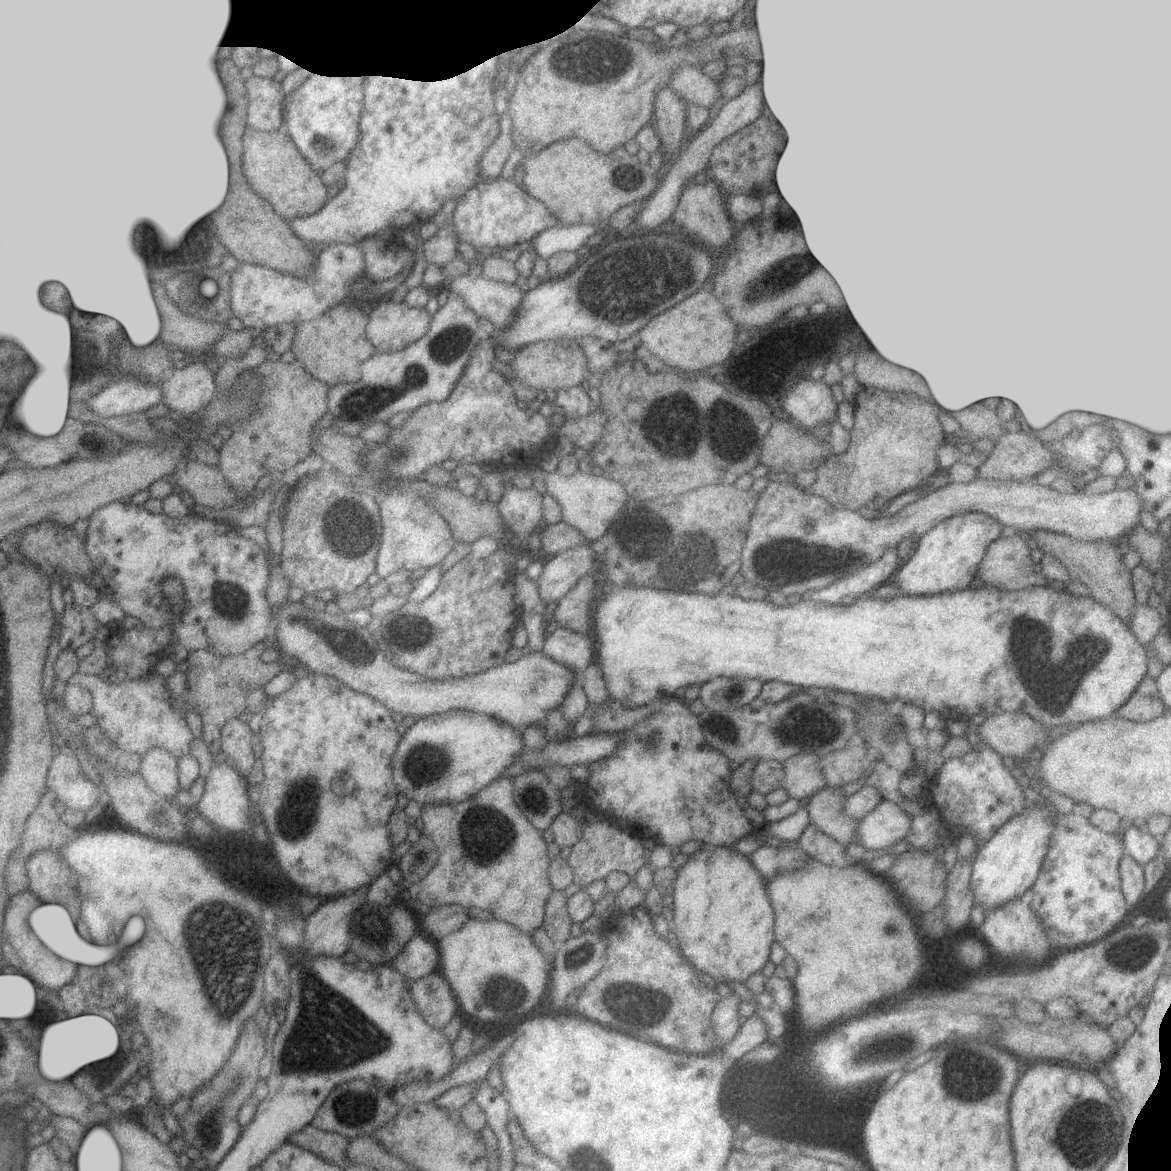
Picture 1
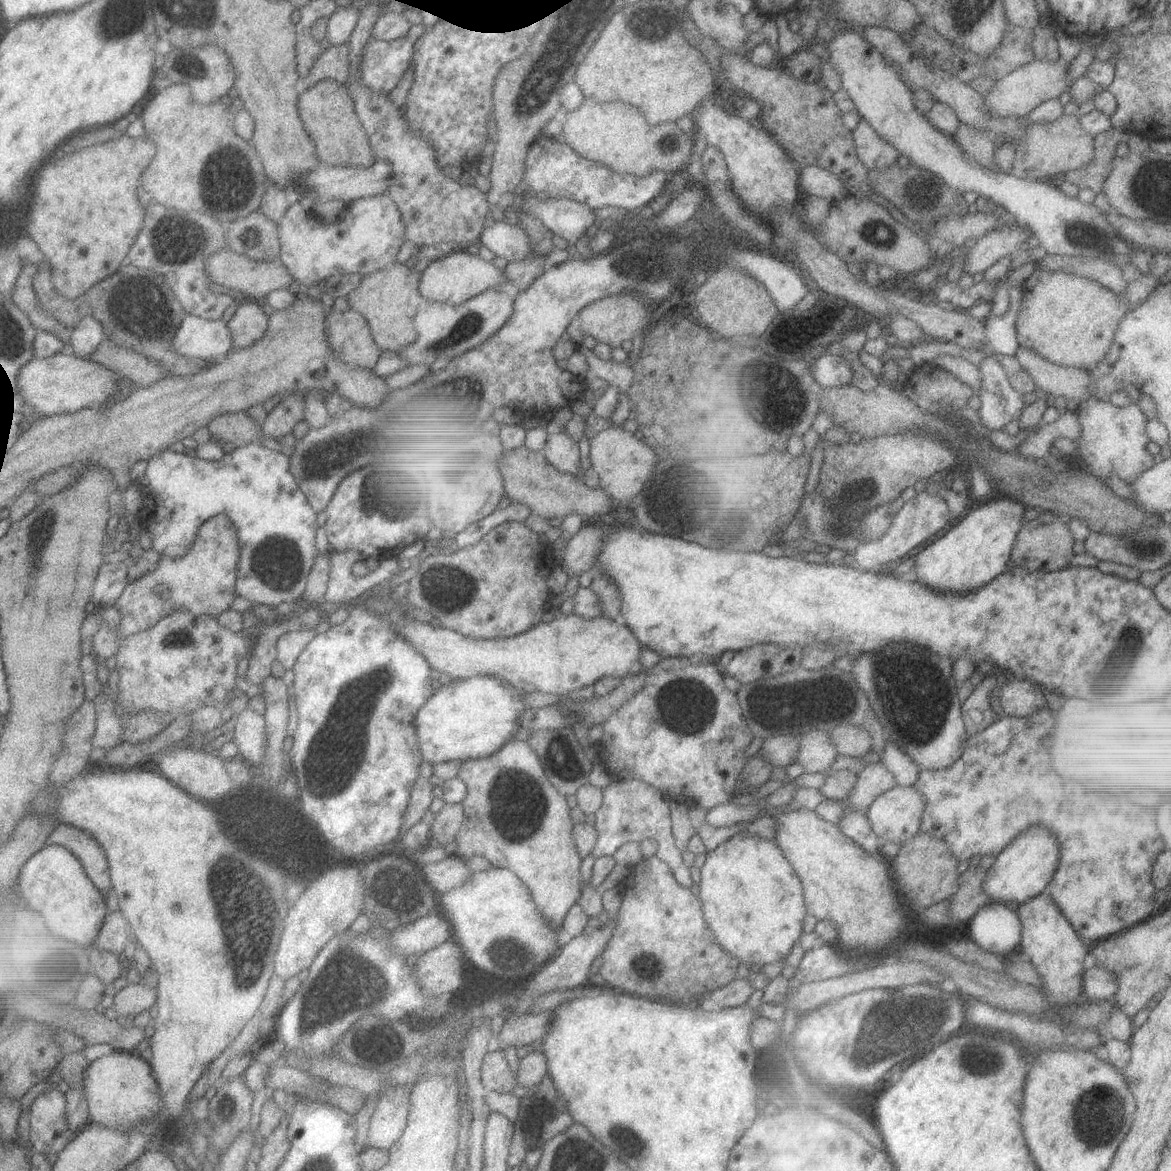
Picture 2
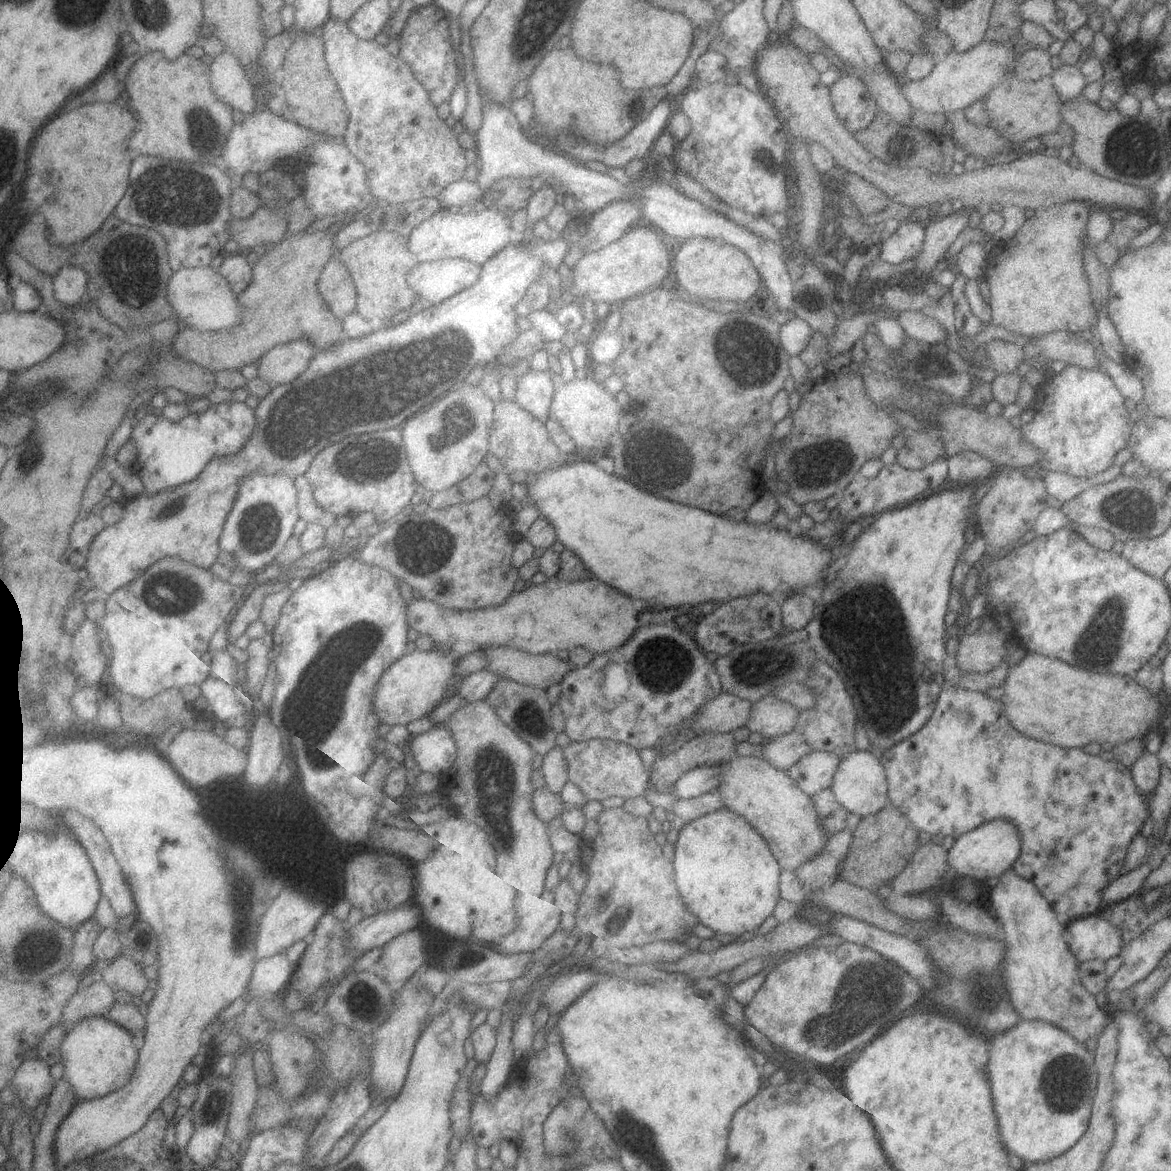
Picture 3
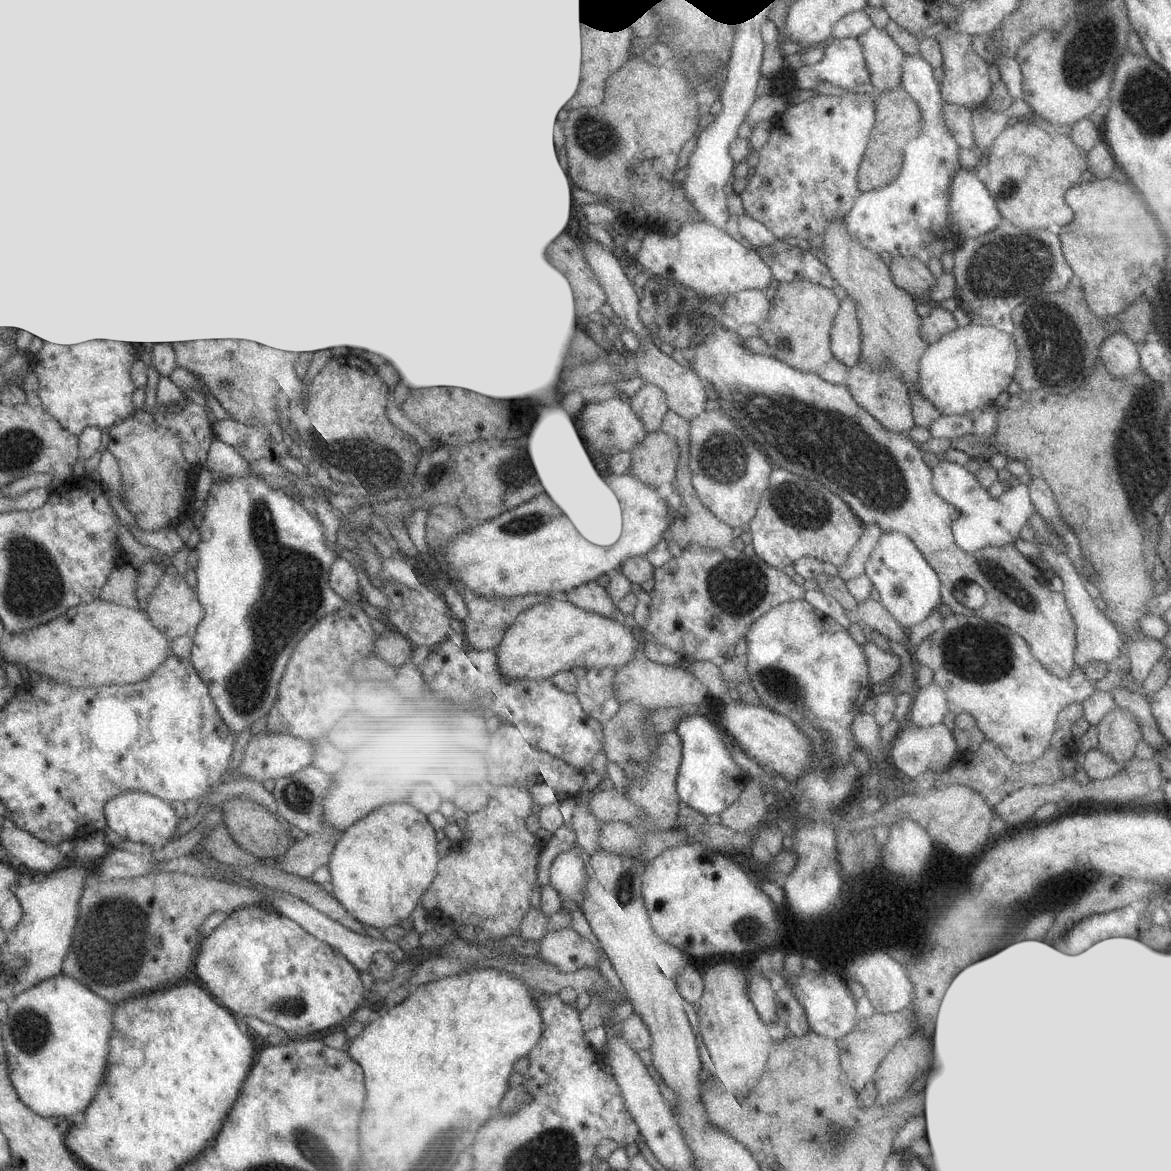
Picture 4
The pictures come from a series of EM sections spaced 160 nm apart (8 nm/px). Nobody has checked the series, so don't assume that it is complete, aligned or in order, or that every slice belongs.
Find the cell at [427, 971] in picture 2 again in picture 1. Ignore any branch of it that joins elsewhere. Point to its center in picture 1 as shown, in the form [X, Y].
[431, 996]

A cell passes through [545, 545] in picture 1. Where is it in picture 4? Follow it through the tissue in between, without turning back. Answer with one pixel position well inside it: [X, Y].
[655, 461]

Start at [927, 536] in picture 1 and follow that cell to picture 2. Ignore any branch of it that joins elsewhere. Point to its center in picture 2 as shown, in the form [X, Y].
[978, 548]

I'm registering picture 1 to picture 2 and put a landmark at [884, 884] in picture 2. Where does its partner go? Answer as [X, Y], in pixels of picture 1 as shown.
[852, 913]

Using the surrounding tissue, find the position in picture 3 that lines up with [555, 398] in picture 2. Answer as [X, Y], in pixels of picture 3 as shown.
[536, 358]

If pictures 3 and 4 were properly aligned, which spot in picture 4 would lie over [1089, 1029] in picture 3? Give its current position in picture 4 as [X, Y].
[5, 969]

